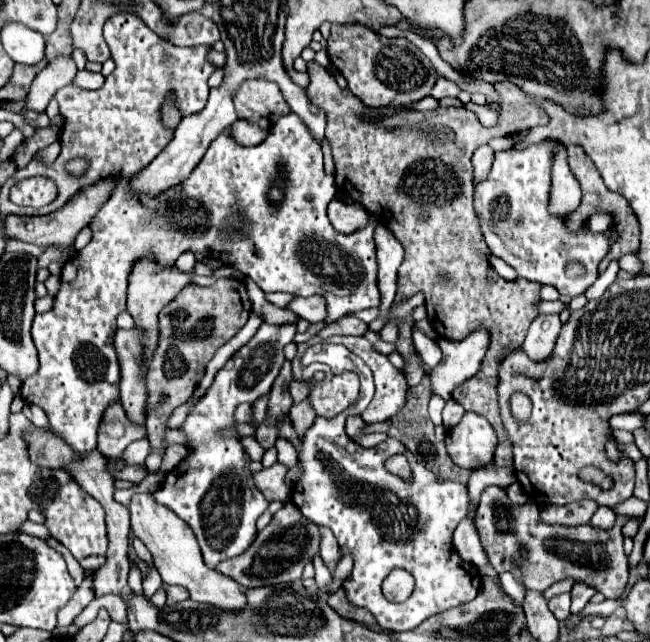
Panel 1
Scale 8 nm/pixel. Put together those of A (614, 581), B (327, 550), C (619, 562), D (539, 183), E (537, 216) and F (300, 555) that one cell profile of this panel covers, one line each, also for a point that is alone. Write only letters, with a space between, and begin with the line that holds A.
A C
B
D E
F

